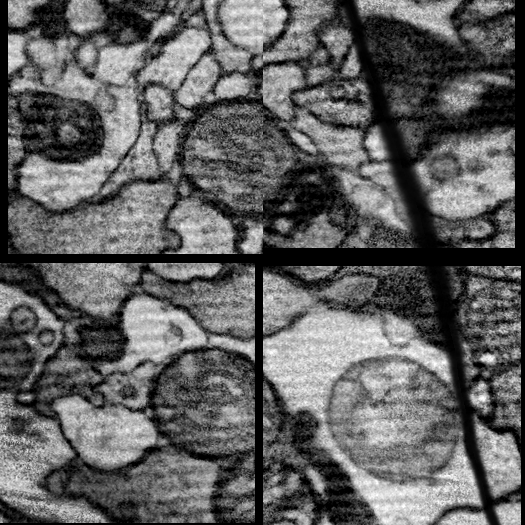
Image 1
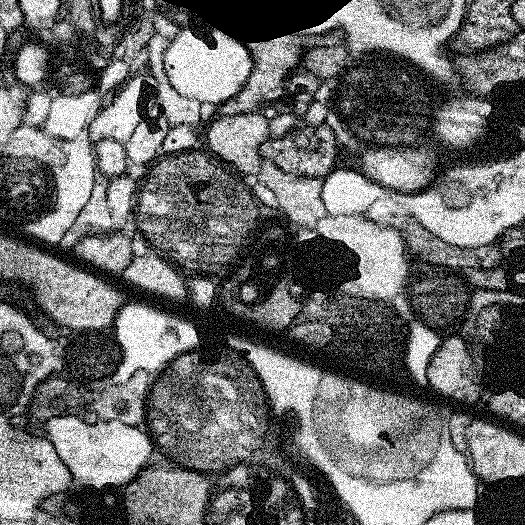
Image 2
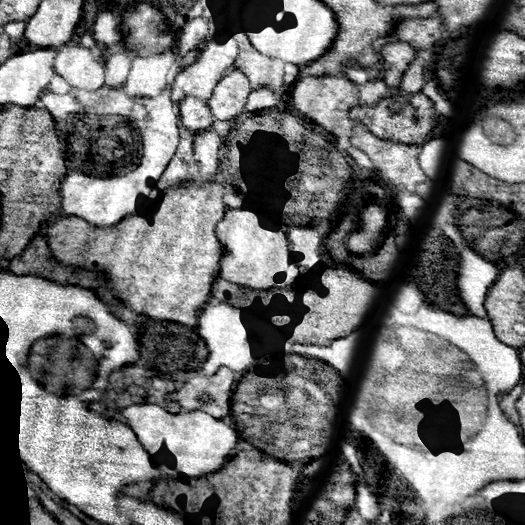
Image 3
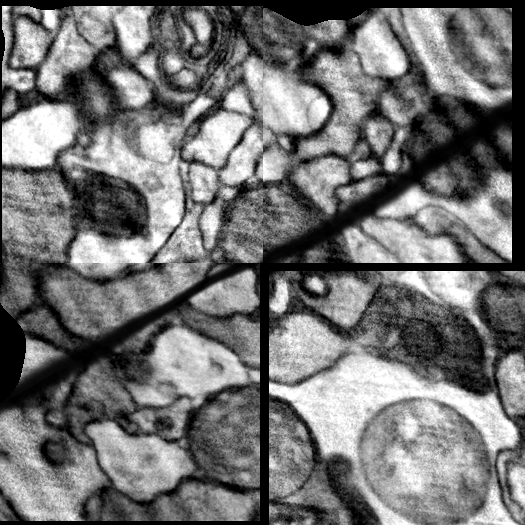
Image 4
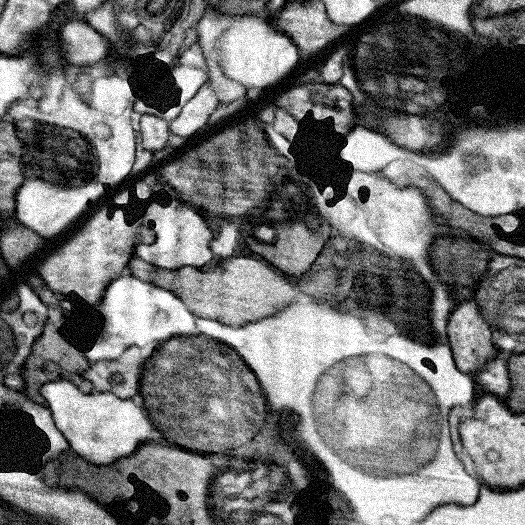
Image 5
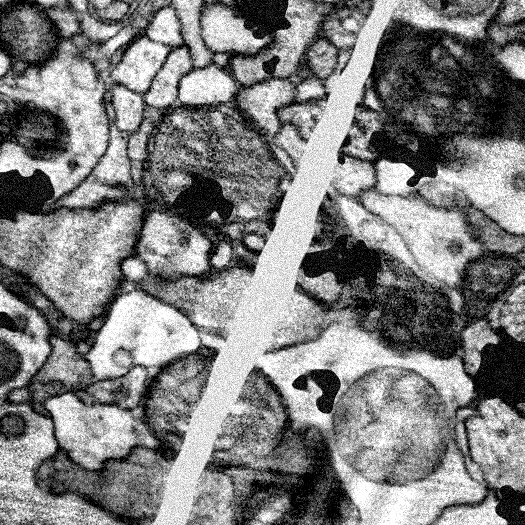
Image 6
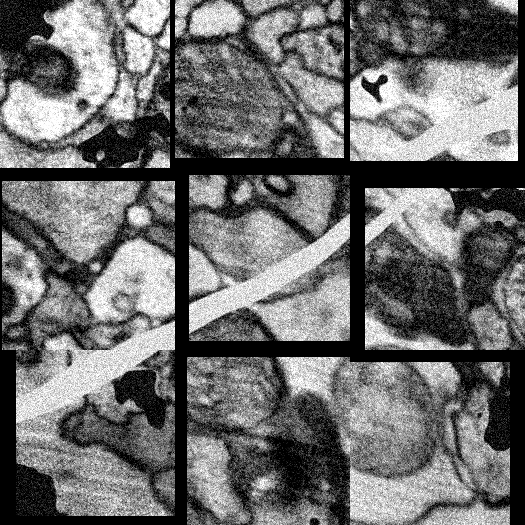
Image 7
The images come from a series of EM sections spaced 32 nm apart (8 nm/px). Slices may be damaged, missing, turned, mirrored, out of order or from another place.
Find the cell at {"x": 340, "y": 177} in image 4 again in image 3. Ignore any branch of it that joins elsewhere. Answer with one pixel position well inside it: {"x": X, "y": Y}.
{"x": 326, "y": 100}

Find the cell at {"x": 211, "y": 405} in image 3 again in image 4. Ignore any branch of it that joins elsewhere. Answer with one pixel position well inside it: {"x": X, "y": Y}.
{"x": 171, "y": 423}

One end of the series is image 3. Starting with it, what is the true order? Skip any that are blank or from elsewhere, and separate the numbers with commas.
3, 2, 1, 5, 4, 6, 7

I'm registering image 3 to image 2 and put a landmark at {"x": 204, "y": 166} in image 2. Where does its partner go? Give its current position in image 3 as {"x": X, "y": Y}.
{"x": 293, "y": 125}

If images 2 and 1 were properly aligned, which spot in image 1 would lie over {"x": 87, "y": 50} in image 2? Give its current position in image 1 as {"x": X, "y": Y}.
{"x": 138, "y": 1}

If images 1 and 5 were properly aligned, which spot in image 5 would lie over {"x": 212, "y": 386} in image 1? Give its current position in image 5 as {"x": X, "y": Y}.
{"x": 199, "y": 374}

